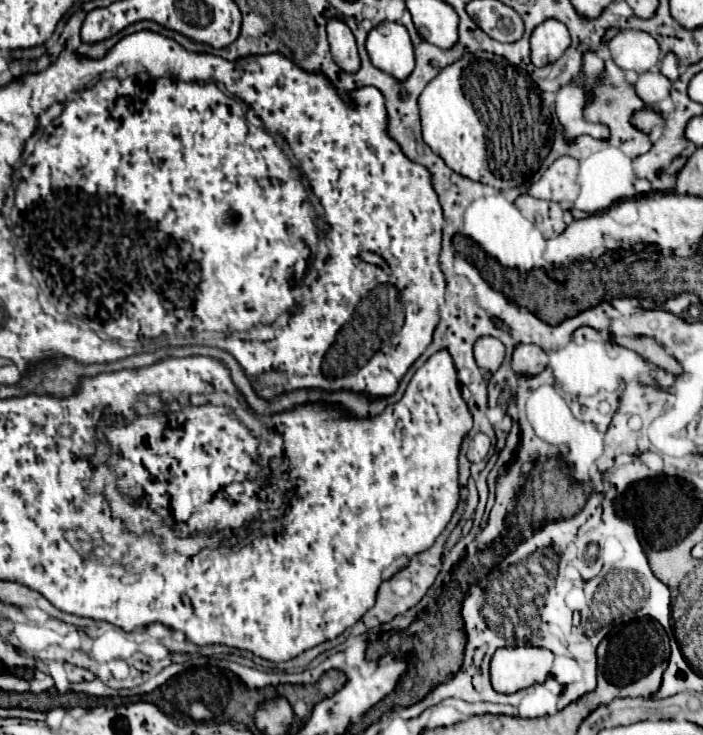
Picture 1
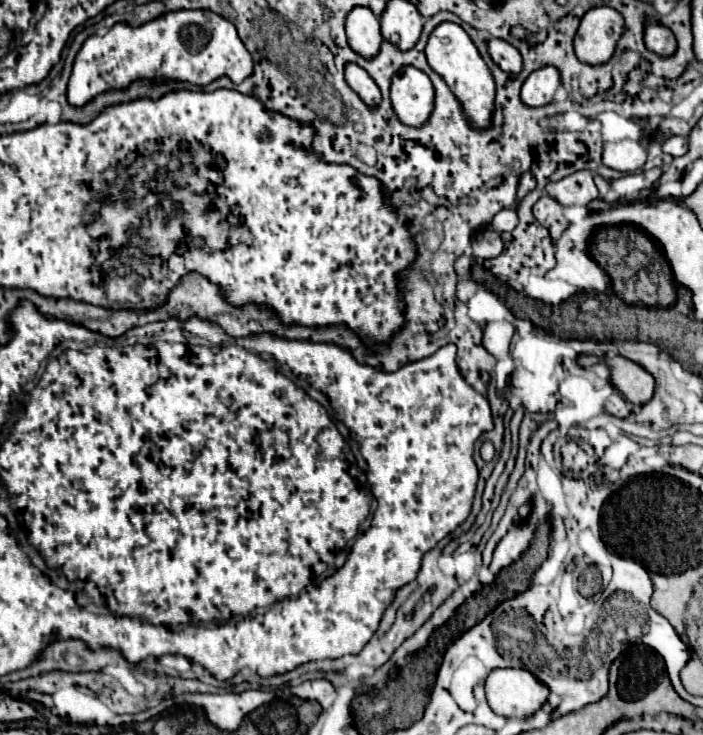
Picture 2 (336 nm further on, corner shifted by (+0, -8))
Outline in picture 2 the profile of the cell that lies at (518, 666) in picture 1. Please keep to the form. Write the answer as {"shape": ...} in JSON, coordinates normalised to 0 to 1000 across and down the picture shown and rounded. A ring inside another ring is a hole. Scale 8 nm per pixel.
{"shape":[[[703,910],[691,924],[691,948],[714,976],[751,976],[780,951],[780,935],[748,910]]]}

